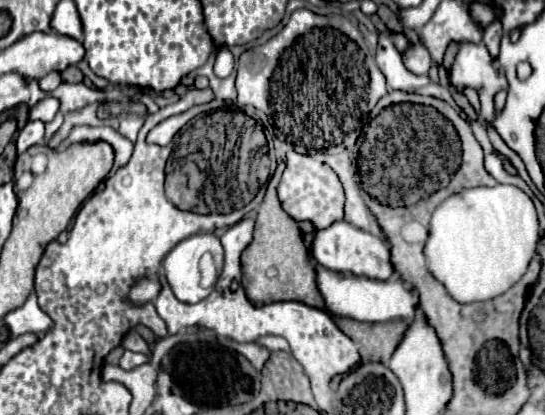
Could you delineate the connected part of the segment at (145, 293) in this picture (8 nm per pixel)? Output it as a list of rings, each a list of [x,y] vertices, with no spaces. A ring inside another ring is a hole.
[[[141,279],[131,287],[129,299],[133,303],[147,303],[147,301],[151,301],[151,299],[155,299],[159,295],[159,289],[161,289],[161,285],[159,285],[157,279],[153,279],[153,281]]]

